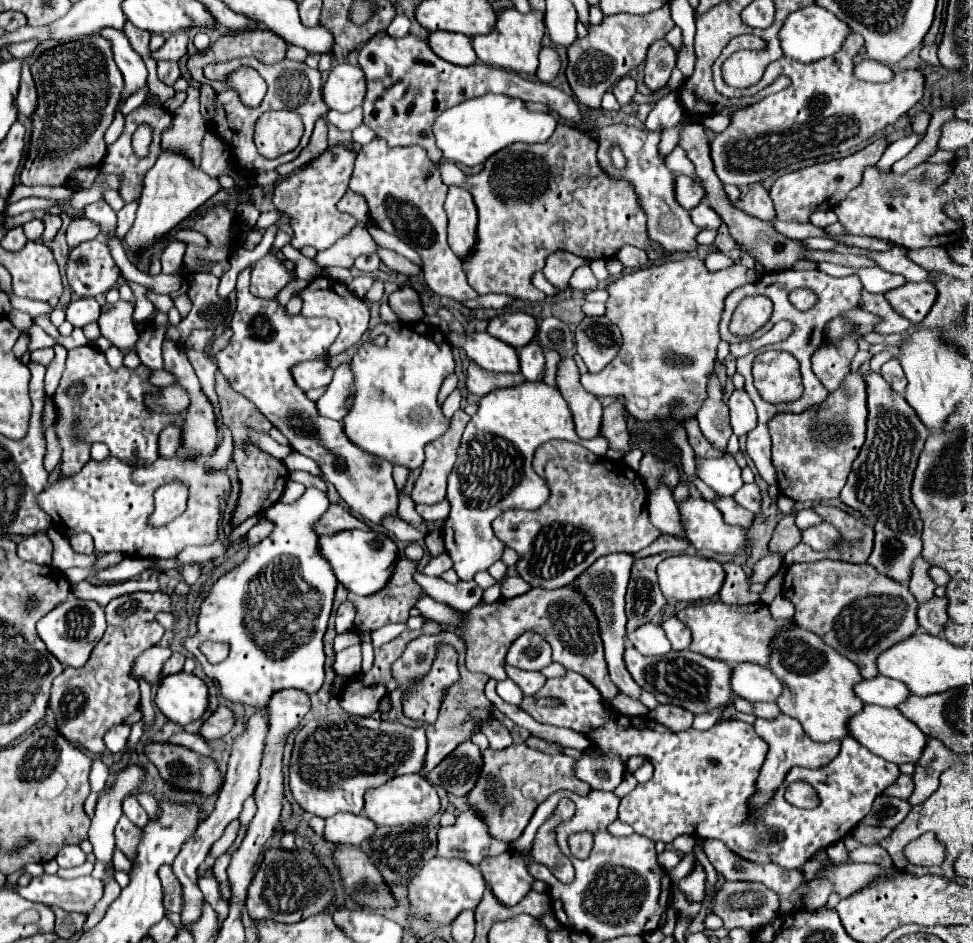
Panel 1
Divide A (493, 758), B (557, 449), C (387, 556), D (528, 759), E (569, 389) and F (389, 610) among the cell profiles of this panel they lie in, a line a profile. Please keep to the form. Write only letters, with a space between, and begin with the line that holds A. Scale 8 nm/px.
A D
B
C
E
F

